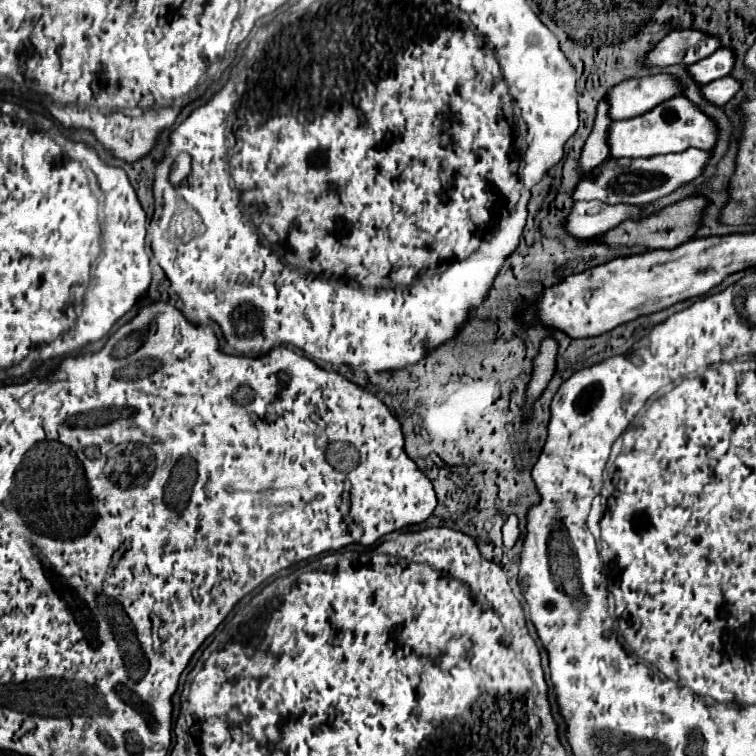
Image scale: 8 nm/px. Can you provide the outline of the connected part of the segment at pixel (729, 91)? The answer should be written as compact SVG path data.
M724 77L724 79L716 79L708 85L702 87L702 93L706 99L710 99L716 105L726 105L738 91L740 91L742 83L734 77Z

